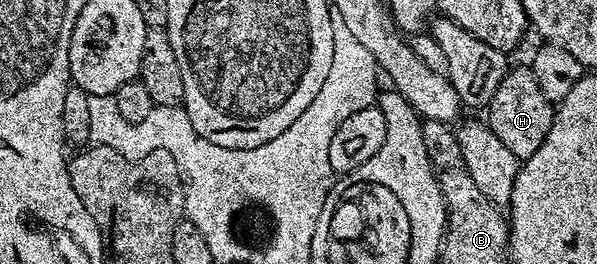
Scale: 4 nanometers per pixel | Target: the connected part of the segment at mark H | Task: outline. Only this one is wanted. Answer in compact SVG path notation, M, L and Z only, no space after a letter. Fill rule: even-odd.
M534 68L515 69L495 89L491 97L491 110L485 116L493 135L505 145L508 154L519 159L532 157L549 135L549 127L555 118L556 106L541 91Z

